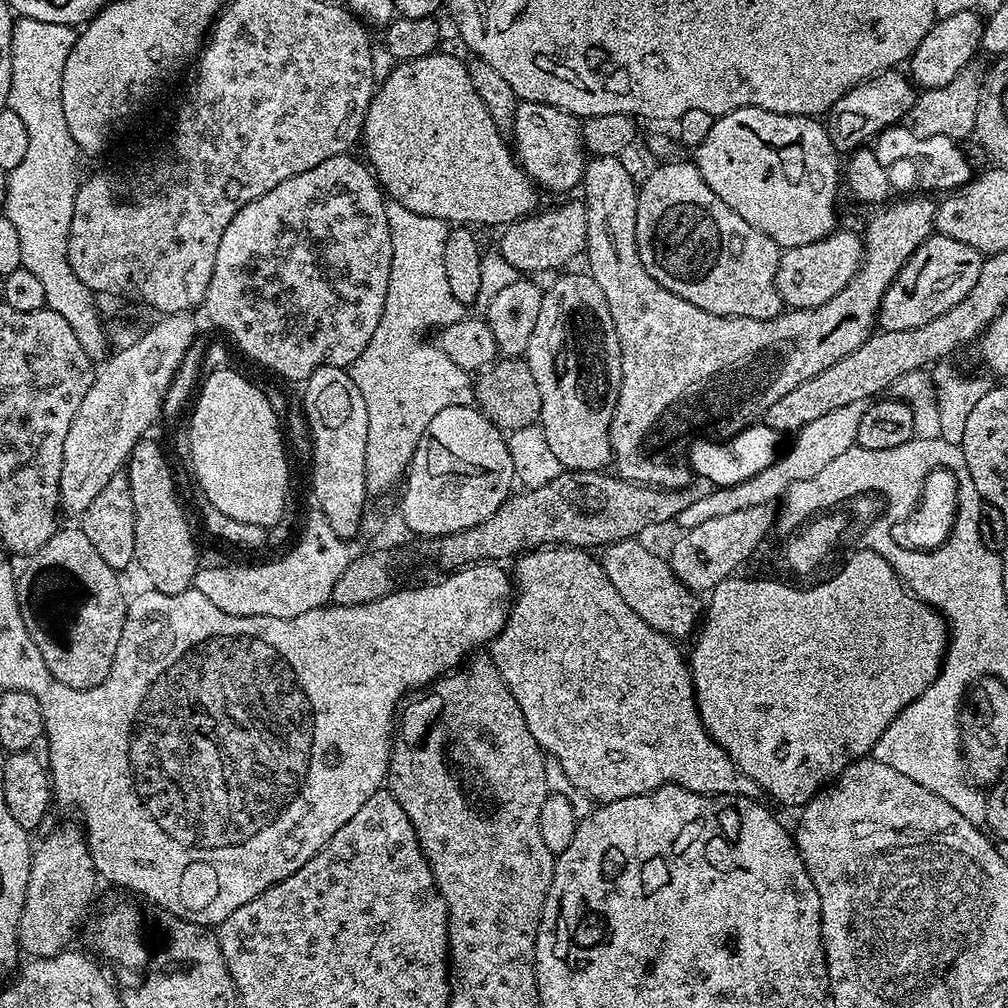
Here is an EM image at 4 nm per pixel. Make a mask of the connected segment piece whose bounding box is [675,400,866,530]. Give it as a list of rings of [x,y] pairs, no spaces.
[[[859,400],[853,404],[841,406],[839,410],[830,410],[830,414],[822,414],[822,418],[810,422],[810,426],[795,433],[793,440],[796,441],[793,442],[792,449],[788,453],[785,451],[768,469],[729,488],[715,487],[710,494],[706,495],[706,498],[698,498],[698,502],[690,502],[686,510],[676,515],[675,523],[681,524],[680,528],[687,530],[718,515],[779,501],[791,484],[806,478],[814,478],[814,474],[818,474],[818,470],[826,470],[826,466],[830,466],[830,462],[838,458],[838,454],[846,454],[846,450],[853,448],[856,443],[855,430],[865,409],[865,401]]]

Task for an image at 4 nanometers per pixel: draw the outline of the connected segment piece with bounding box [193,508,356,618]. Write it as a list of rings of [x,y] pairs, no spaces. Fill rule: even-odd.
[[[311,509],[296,546],[282,558],[266,564],[204,570],[198,568],[193,587],[206,595],[220,610],[235,616],[298,617],[309,610],[325,607],[338,577],[356,555],[354,544],[338,538],[320,509]]]

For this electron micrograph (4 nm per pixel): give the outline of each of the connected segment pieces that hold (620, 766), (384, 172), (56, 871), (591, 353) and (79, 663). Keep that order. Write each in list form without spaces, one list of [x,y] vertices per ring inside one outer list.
[[[545,546],[525,551],[515,561],[514,599],[508,612],[508,621],[504,628],[491,641],[490,658],[494,666],[502,674],[504,684],[514,694],[518,706],[522,710],[522,718],[526,718],[526,726],[530,726],[530,734],[538,742],[538,746],[546,750],[547,755],[562,764],[562,769],[576,790],[592,798],[596,802],[621,800],[631,796],[647,796],[663,784],[676,784],[691,792],[701,792],[703,796],[751,796],[757,795],[756,783],[736,769],[736,763],[728,757],[726,750],[718,746],[705,730],[696,705],[696,691],[692,685],[692,670],[689,661],[680,653],[681,645],[670,636],[662,635],[654,630],[630,606],[626,606],[622,594],[610,586],[610,578],[606,578],[599,559],[591,551],[582,548],[565,548],[563,546]]]
[[[437,50],[422,58],[397,63],[392,73],[383,77],[382,83],[372,93],[372,101],[364,119],[362,148],[363,144],[365,152],[363,155],[366,157],[376,179],[379,180],[381,189],[386,193],[387,199],[406,206],[406,210],[414,210],[414,214],[426,214],[426,218],[438,218],[452,226],[475,226],[474,224],[507,226],[515,224],[517,220],[522,220],[525,216],[531,216],[537,211],[537,185],[520,167],[506,136],[499,132],[498,126],[494,126],[494,118],[490,118],[490,110],[486,110],[482,98],[478,98],[478,90],[474,90],[474,82],[470,82],[467,63],[463,59],[460,61],[456,56],[447,56],[444,50]]]
[[[64,824],[35,845],[20,919],[20,946],[29,957],[57,956],[71,945],[68,943],[96,892],[96,880],[98,873],[92,867],[83,827]]]
[[[568,270],[563,274],[557,275],[553,279],[557,280],[549,288],[545,287],[543,289],[542,310],[538,310],[538,322],[534,322],[534,334],[530,334],[526,359],[530,370],[534,373],[534,382],[538,382],[538,394],[542,394],[542,410],[540,411],[538,423],[541,430],[546,434],[546,443],[550,445],[550,451],[554,454],[554,458],[558,458],[561,469],[574,472],[595,472],[607,469],[612,460],[610,426],[614,418],[614,410],[616,409],[618,394],[620,393],[620,379],[622,378],[620,343],[618,342],[618,334],[614,326],[614,318],[610,318],[610,306],[606,306],[606,298],[602,294],[602,289],[598,287],[598,282],[594,282],[594,278],[583,271],[580,271],[581,273],[572,271]]]
[[[78,526],[61,527],[38,551],[27,557],[28,565],[19,569],[16,582],[18,606],[22,610],[22,622],[34,638],[34,646],[42,650],[50,674],[58,682],[78,690],[90,690],[102,686],[114,666],[114,654],[118,654],[118,638],[122,638],[122,626],[126,622],[128,600],[120,585],[117,569],[106,562],[94,550],[90,538]]]

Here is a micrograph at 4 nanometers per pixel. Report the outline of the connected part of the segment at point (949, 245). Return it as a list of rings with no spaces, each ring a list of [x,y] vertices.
[[[939,234],[929,236],[885,290],[880,303],[879,327],[885,332],[914,330],[926,326],[926,322],[938,318],[938,314],[946,314],[950,306],[958,306],[958,302],[974,290],[974,282],[978,282],[984,262],[985,257],[974,250],[974,246],[966,246],[966,242],[958,242],[958,238]]]

